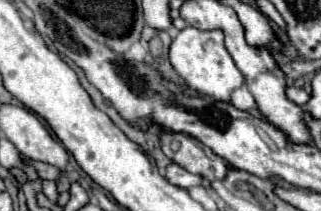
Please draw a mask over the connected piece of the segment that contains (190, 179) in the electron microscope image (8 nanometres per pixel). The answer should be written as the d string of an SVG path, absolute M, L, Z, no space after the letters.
M171 163L165 169L165 177L167 177L167 181L171 185L177 185L181 189L191 189L191 187L197 187L197 185L203 183L203 177L201 175L193 175L193 173L189 173L187 169L183 169L177 163Z

